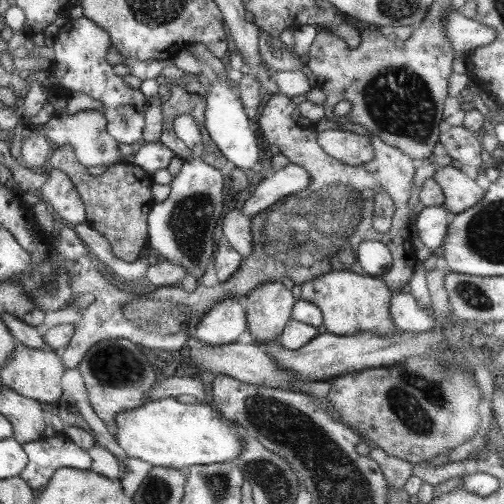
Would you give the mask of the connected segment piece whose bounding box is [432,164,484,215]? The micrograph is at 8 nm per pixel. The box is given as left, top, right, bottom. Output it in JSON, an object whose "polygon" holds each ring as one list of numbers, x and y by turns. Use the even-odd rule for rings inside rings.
{"polygon":[[446,165,434,172,433,180,444,194,444,207,451,215,462,213,482,200,483,190,457,168]]}

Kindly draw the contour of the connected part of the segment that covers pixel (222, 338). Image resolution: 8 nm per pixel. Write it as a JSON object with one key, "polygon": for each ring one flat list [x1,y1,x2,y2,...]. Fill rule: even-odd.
{"polygon":[[225,297,214,305,211,305,210,309,207,309,206,313,203,313,202,320,195,326,191,334,203,344,217,346,235,342,237,336,245,329,247,329,245,309,236,299]]}

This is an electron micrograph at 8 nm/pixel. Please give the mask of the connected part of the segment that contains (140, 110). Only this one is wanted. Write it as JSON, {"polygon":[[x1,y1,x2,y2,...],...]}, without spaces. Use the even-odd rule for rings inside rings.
{"polygon":[[68,19,53,37,53,60,51,74,59,86,49,94,67,97,71,92,82,92,101,102,106,119,106,131,119,144,143,142,143,130,147,130,147,94,135,86,127,86,123,74,115,74,115,66,107,62,107,51,111,47,110,36,96,28,89,20]]}

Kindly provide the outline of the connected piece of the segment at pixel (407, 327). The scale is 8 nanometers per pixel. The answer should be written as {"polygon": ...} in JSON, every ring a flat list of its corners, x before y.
{"polygon":[[402,291,390,298,390,314,394,326,401,332,419,334,420,332,441,329,437,318,428,307,419,310,418,302,409,293]]}

